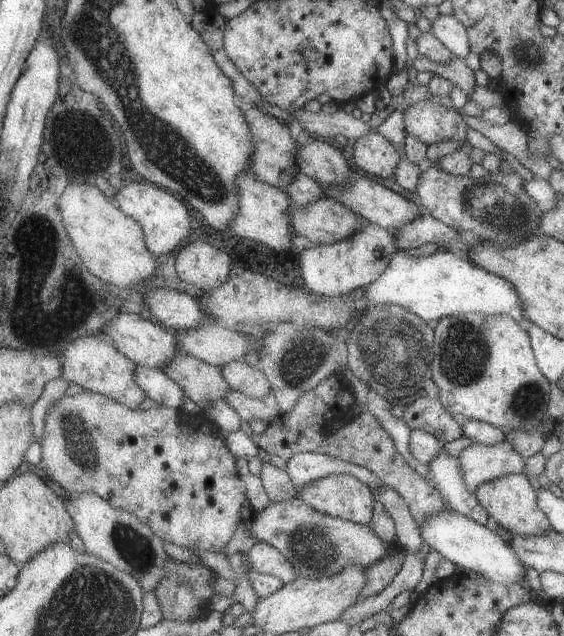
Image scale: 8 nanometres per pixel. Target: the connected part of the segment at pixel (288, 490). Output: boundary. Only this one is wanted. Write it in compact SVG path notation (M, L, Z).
M258 449L257 456L261 461L260 473L257 475L270 502L286 501L295 497L295 487L285 470L269 464L267 454Z

